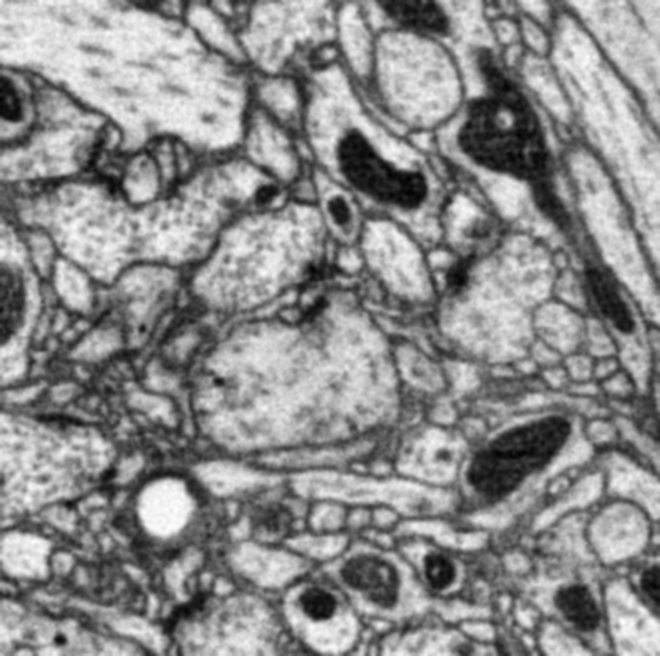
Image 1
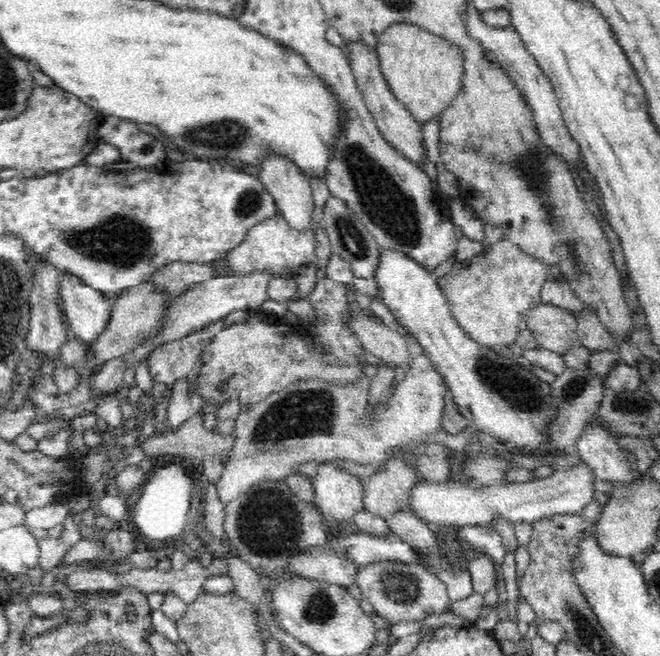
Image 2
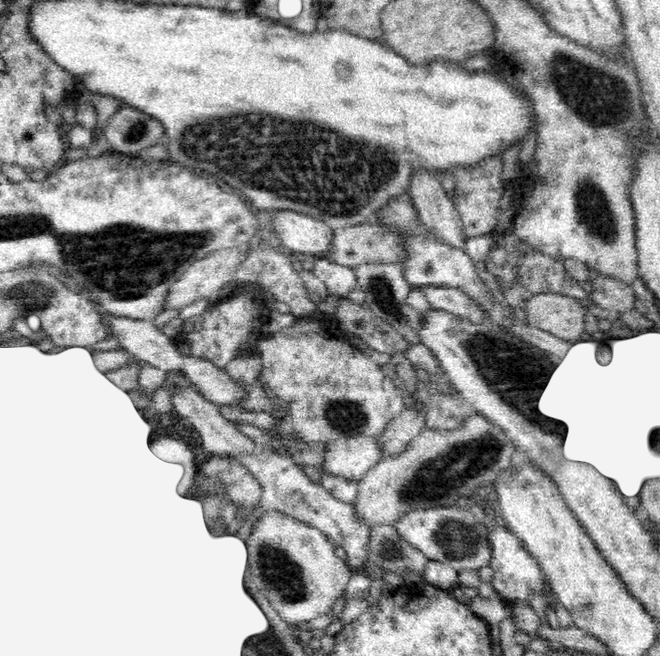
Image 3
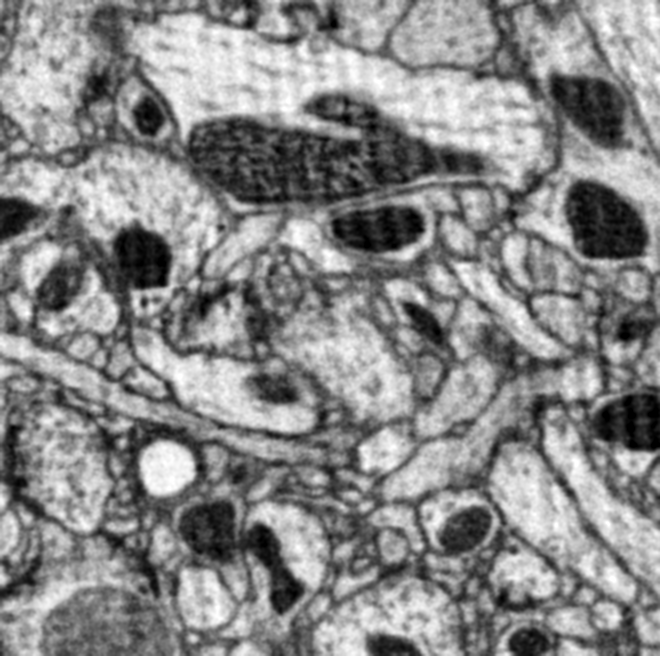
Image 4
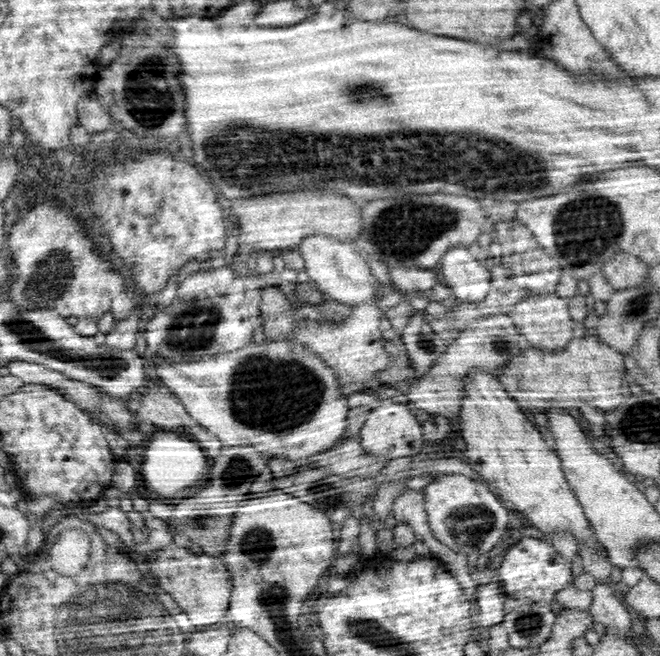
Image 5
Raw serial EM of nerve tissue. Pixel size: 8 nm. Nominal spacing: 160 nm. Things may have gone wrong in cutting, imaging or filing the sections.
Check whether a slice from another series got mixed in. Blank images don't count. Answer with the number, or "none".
none

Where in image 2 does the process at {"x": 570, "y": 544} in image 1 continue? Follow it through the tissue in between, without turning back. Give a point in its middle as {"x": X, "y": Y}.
{"x": 550, "y": 584}

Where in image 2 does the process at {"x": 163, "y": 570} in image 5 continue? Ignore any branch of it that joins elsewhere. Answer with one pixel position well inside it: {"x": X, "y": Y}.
{"x": 221, "y": 632}

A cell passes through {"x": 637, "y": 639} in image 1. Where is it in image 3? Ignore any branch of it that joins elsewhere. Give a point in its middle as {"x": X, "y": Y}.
{"x": 599, "y": 603}

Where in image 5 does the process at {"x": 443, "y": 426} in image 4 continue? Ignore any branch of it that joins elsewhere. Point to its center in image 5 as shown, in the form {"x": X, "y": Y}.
{"x": 486, "y": 345}

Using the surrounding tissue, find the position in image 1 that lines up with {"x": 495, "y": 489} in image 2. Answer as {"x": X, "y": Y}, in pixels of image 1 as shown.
{"x": 494, "y": 486}

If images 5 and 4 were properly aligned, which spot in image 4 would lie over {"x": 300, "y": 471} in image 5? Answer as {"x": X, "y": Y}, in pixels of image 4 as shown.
{"x": 299, "y": 463}

